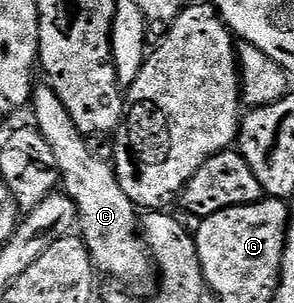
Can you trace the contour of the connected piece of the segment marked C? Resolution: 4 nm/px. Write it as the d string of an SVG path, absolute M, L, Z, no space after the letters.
M37 87L32 94L31 108L33 114L36 115L35 127L40 129L42 138L46 138L50 150L54 150L54 162L58 162L63 191L76 203L78 232L88 248L88 256L92 259L95 271L97 273L105 272L106 275L113 276L114 279L121 280L124 284L138 283L147 276L148 268L150 272L150 257L138 231L138 209L130 198L126 198L116 177L115 167L102 162L102 158L98 158L92 151L91 143L83 132L76 129L66 106L62 106L62 102L53 88Z

